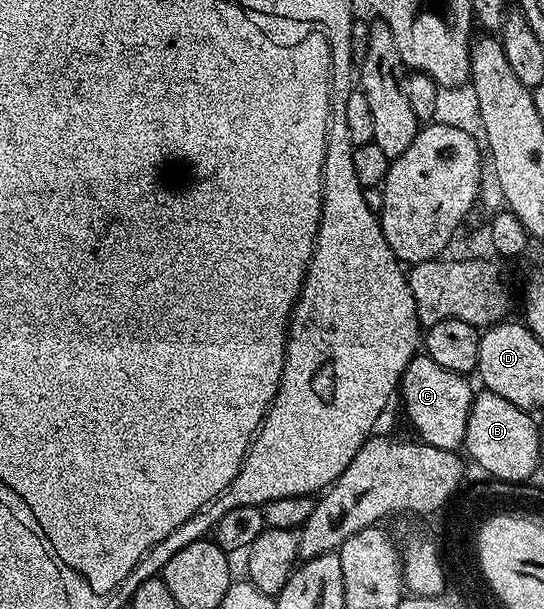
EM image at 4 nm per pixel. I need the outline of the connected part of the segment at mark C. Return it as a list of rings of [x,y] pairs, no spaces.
[[[425,352],[416,353],[410,364],[405,368],[401,383],[401,398],[403,394],[403,410],[411,421],[411,426],[416,430],[418,441],[432,445],[433,448],[458,451],[465,440],[465,428],[469,424],[469,412],[471,411],[471,399],[473,389],[466,377],[457,372],[449,372],[449,368],[441,368],[437,360],[433,360]]]

